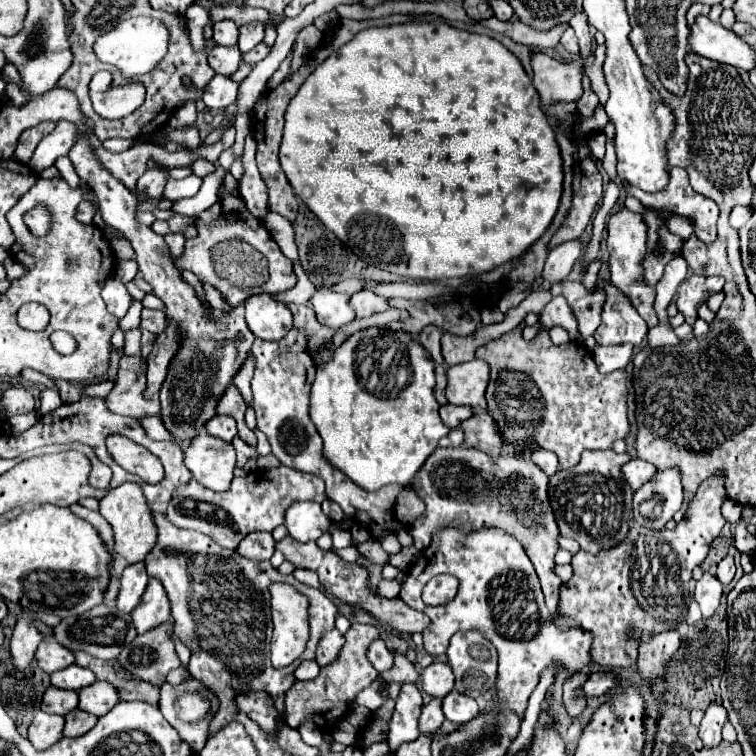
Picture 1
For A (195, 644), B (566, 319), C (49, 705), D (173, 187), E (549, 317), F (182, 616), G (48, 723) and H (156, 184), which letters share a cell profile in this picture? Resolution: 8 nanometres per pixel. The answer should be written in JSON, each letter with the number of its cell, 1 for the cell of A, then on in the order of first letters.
{"A":1,"B":2,"C":3,"D":4,"E":2,"F":1,"G":5,"H":6}

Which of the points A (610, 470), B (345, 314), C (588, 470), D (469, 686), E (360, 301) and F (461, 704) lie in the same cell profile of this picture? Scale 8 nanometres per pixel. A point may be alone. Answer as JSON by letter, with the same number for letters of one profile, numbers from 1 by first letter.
{"A":1,"B":2,"C":1,"D":3,"E":4,"F":5}

